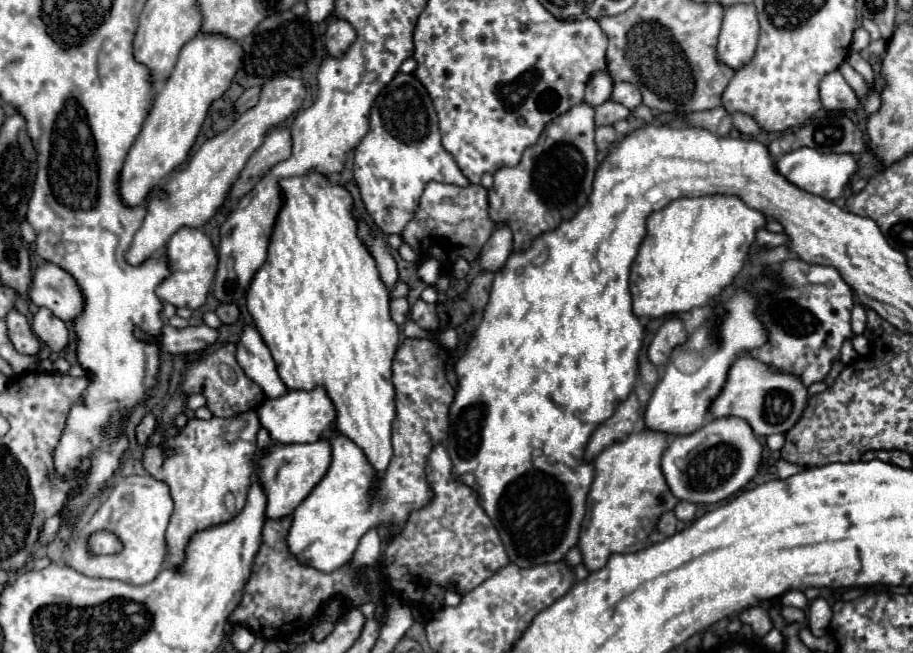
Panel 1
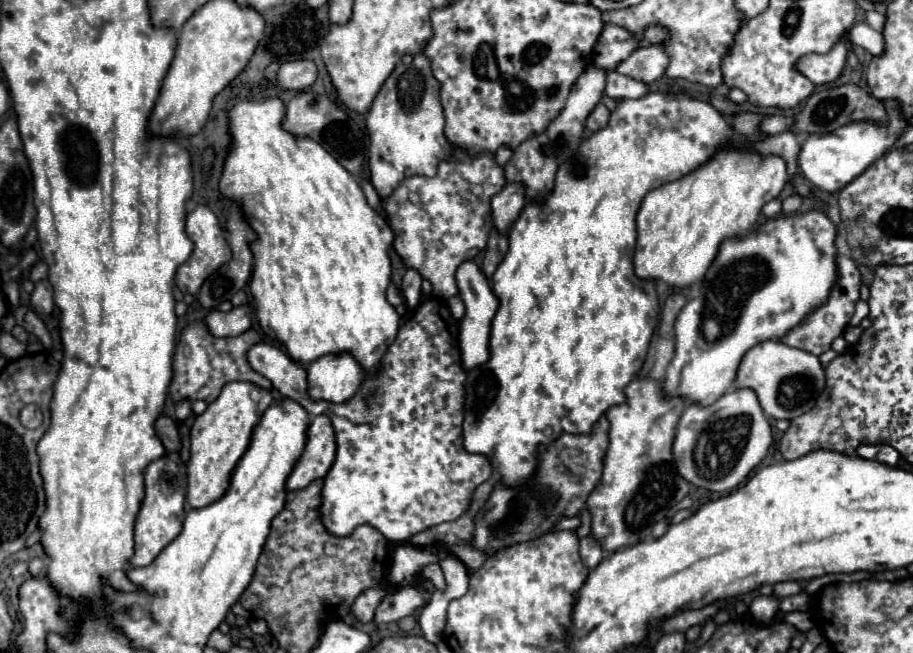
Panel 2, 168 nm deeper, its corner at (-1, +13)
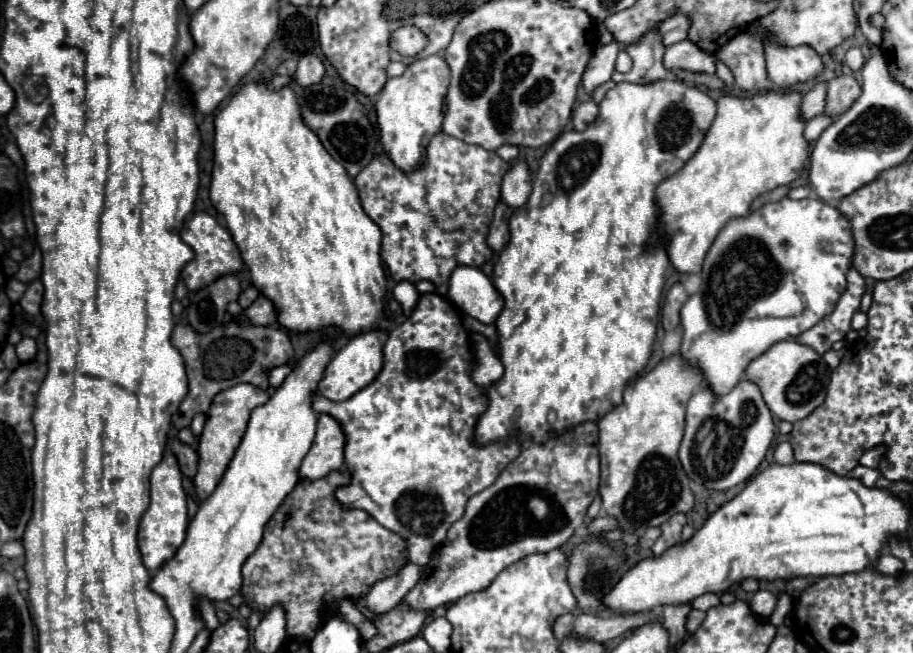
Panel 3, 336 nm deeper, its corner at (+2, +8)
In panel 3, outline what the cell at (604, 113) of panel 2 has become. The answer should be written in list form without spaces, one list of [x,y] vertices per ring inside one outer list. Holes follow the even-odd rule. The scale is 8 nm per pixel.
[[[592,100],[582,102],[582,104],[576,108],[574,118],[572,118],[574,128],[576,128],[576,130],[586,130],[586,128],[596,120],[596,116],[598,116],[598,106],[596,106]]]

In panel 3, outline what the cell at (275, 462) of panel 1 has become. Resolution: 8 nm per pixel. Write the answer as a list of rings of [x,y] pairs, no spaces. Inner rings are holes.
[[[318,416],[318,430],[310,452],[300,466],[302,480],[320,480],[344,464],[344,434],[340,424],[328,416]]]

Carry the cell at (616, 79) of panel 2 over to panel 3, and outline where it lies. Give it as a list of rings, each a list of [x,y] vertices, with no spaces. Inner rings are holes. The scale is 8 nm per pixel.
[[[656,28],[648,30],[638,42],[626,46],[626,52],[634,60],[634,66],[628,74],[614,72],[612,80],[618,82],[634,82],[634,84],[652,84],[664,80],[668,76],[666,68],[662,66],[664,44],[660,42],[660,34]]]

